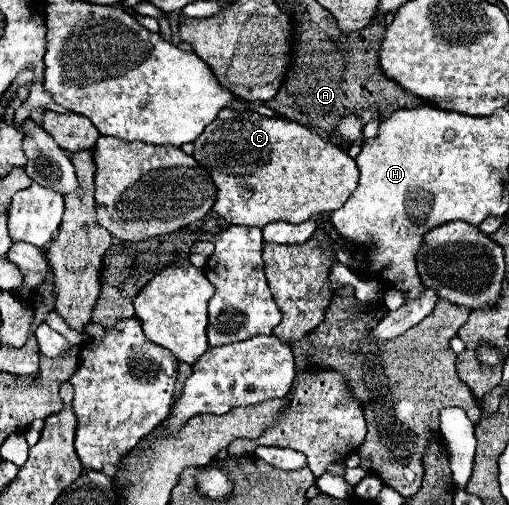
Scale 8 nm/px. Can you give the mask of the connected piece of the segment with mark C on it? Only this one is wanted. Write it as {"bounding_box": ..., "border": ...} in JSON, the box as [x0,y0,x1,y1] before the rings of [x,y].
{"bounding_box":[194,109,360,229],"border":[[[222,109],[218,119],[214,119],[214,123],[210,123],[210,127],[206,127],[206,131],[202,131],[202,135],[194,141],[194,159],[206,167],[218,189],[210,215],[222,217],[230,225],[250,225],[260,229],[272,221],[282,219],[302,223],[316,213],[332,213],[340,209],[358,187],[360,177],[356,161],[336,143],[300,123],[282,117],[264,117],[256,111]]]}

